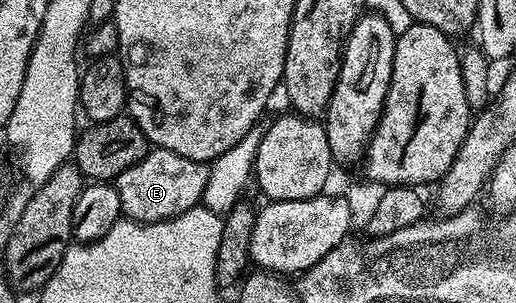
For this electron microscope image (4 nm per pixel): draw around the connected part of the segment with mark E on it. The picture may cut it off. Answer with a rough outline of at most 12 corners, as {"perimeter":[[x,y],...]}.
{"perimeter":[[150,149],[115,180],[121,213],[162,222],[201,202],[206,163]]}

